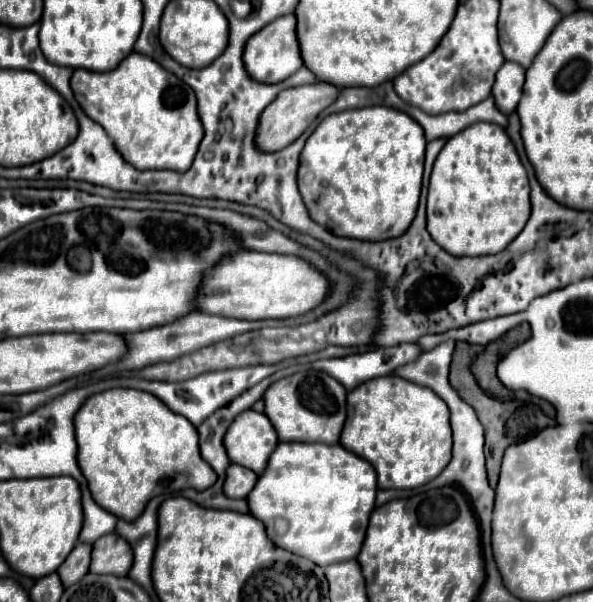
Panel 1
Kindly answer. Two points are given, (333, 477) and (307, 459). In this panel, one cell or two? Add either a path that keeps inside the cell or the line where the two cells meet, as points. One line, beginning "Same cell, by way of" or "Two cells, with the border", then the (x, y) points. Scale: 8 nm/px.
Same cell, by way of (333, 485), (325, 477)

